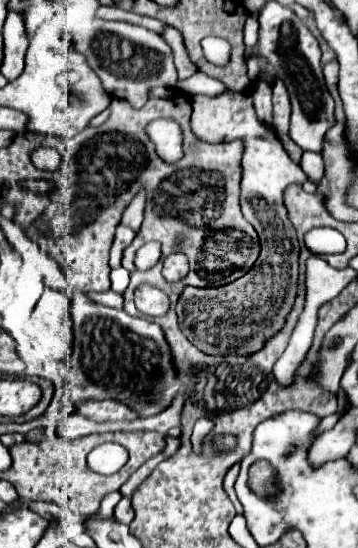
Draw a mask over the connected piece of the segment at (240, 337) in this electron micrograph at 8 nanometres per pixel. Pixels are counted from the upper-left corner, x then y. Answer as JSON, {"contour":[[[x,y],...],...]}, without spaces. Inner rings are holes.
{"contour":[[[221,92],[217,96],[193,96],[191,130],[203,142],[243,142],[241,212],[259,234],[261,256],[243,278],[231,284],[219,288],[185,286],[175,308],[179,326],[205,354],[253,354],[283,326],[295,300],[299,242],[287,218],[281,194],[289,184],[303,184],[309,178],[301,166],[289,158],[275,130],[259,122],[251,94]]]}

